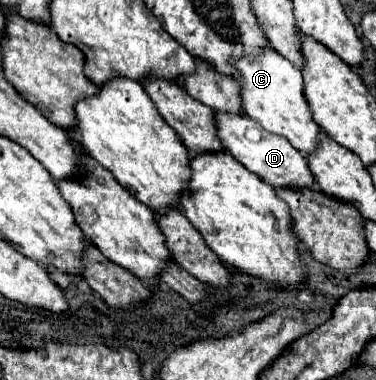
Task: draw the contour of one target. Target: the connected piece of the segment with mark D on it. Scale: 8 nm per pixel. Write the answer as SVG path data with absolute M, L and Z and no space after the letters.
M216 112L214 116L216 116L216 130L218 130L216 134L222 146L250 172L262 176L264 182L268 182L274 188L276 186L302 186L302 188L314 186L314 178L306 158L286 138L280 138L278 134L270 134L268 130L262 128L262 124L248 118L246 114Z

